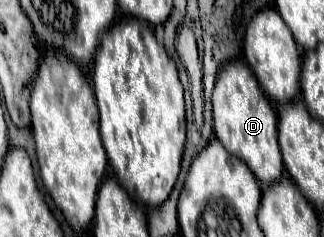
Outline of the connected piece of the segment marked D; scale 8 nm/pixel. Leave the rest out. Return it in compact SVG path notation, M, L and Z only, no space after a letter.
M229 62L217 74L213 88L213 128L229 154L243 160L259 182L271 184L283 174L277 144L277 116L245 62Z

